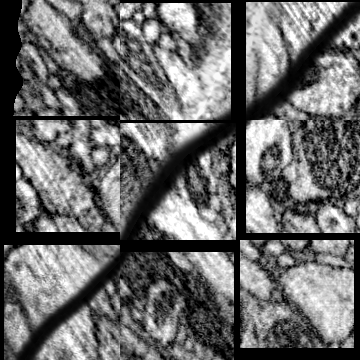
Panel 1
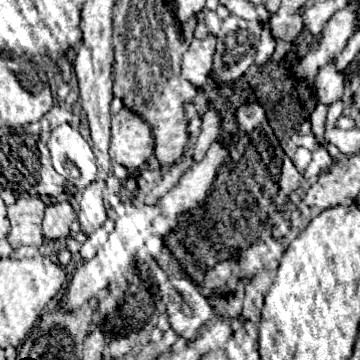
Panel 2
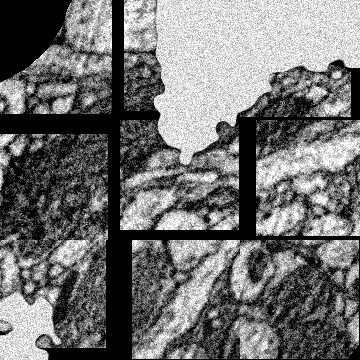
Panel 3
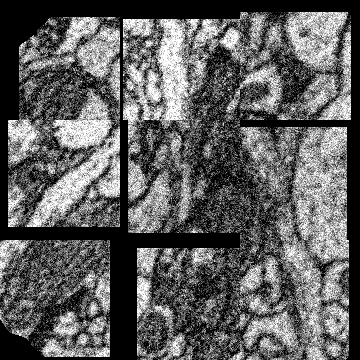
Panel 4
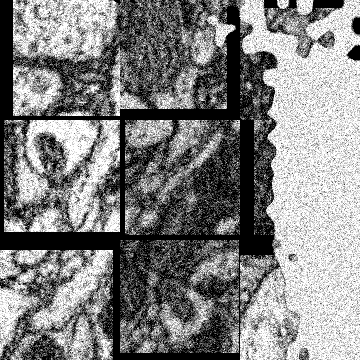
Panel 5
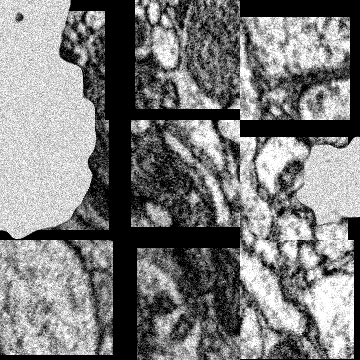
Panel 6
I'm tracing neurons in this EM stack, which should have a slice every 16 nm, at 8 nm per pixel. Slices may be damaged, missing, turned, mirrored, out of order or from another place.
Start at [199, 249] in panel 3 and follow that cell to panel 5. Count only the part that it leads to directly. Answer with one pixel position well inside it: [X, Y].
[152, 127]

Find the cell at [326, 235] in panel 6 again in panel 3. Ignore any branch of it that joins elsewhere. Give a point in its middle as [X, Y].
[337, 253]

